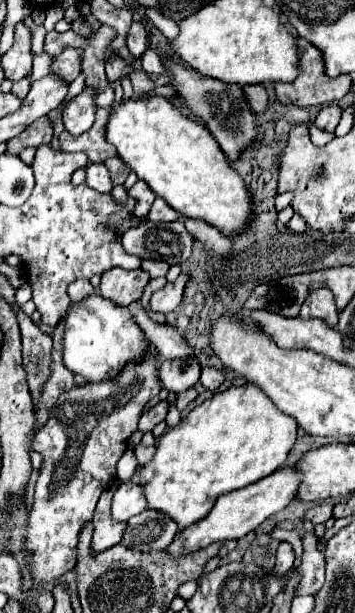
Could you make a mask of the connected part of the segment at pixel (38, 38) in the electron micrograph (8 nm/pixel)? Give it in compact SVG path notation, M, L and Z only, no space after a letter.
M25 17L23 23L25 23L25 27L31 31L31 49L33 49L33 53L43 53L45 27L43 27L43 25L35 25L31 17Z

